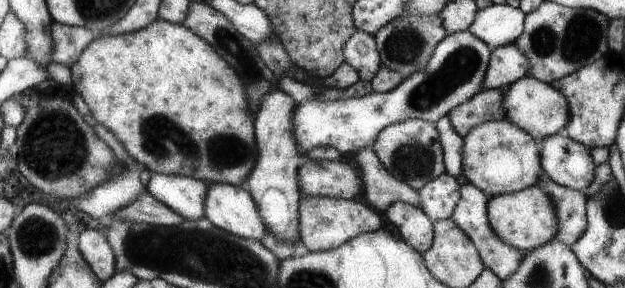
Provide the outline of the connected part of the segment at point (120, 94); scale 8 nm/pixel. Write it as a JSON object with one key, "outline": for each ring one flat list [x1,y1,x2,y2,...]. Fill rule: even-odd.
{"outline":[[158,18,150,26,138,30,138,32,114,34,114,36,112,34,110,36,100,34,98,38,91,40,90,44,84,48,84,52,80,54,80,58,76,62,72,63,70,70,71,84,76,88,76,93,80,94,88,104,90,114,94,116,98,124,106,126,118,138,118,142,122,144,122,152,128,154,140,167,150,169,155,173,191,176,196,180,202,180,202,182,230,183,236,186,246,182,248,176,252,174,252,168,256,166,259,147,256,146,252,118,248,118,248,108,246,108,244,90,240,86,240,80,234,74,234,70,228,66,228,62,215,50,215,47,200,38,195,31,190,30,183,23,171,23],[182,138,208,140,208,142,182,142]]}

